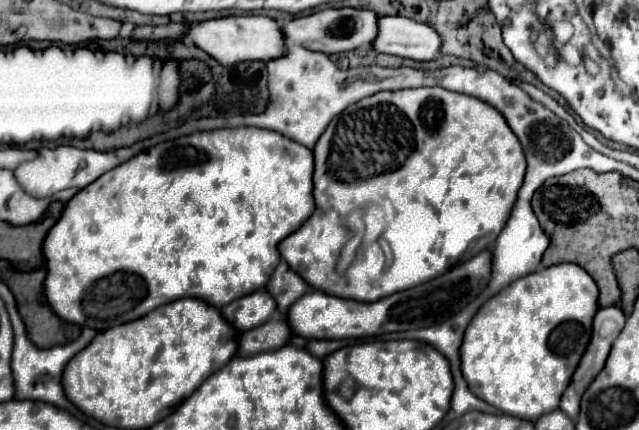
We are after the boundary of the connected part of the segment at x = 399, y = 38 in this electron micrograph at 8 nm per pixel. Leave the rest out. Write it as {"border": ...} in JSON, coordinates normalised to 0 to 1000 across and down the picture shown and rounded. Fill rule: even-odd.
{"border":[[[592,40],[592,81],[582,95],[592,123],[673,142],[685,128],[685,77],[664,53],[635,40]]]}

